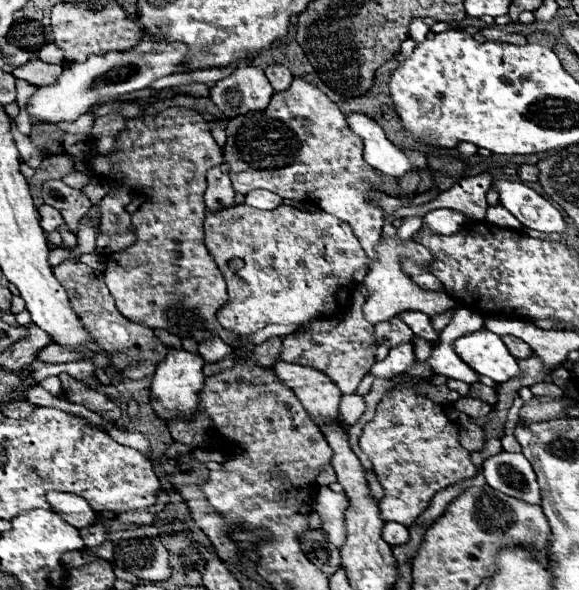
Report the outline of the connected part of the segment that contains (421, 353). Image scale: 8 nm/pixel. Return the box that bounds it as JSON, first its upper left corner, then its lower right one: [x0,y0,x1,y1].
[413,337,431,362]

